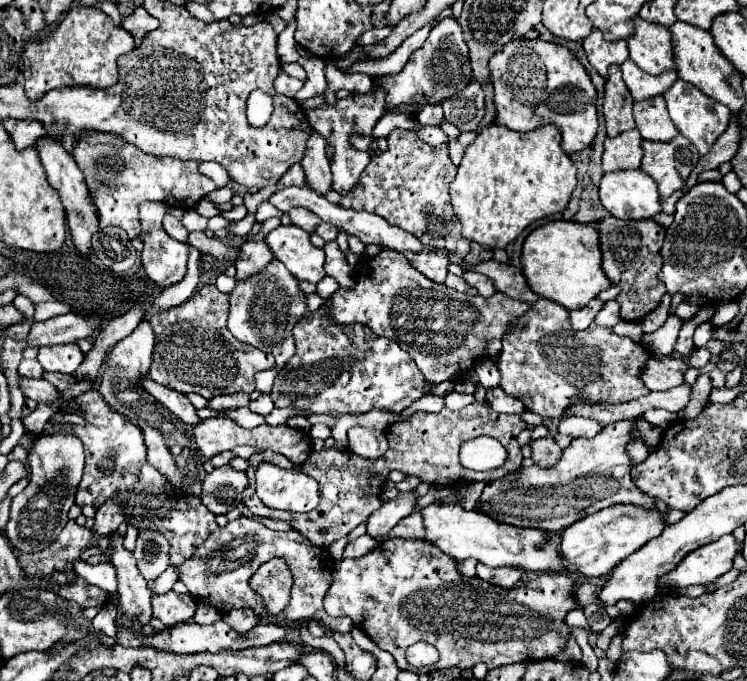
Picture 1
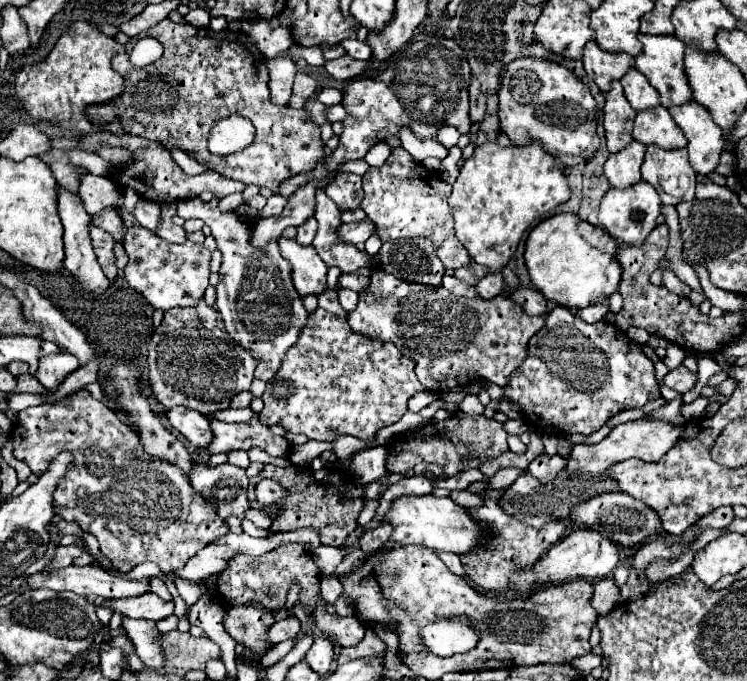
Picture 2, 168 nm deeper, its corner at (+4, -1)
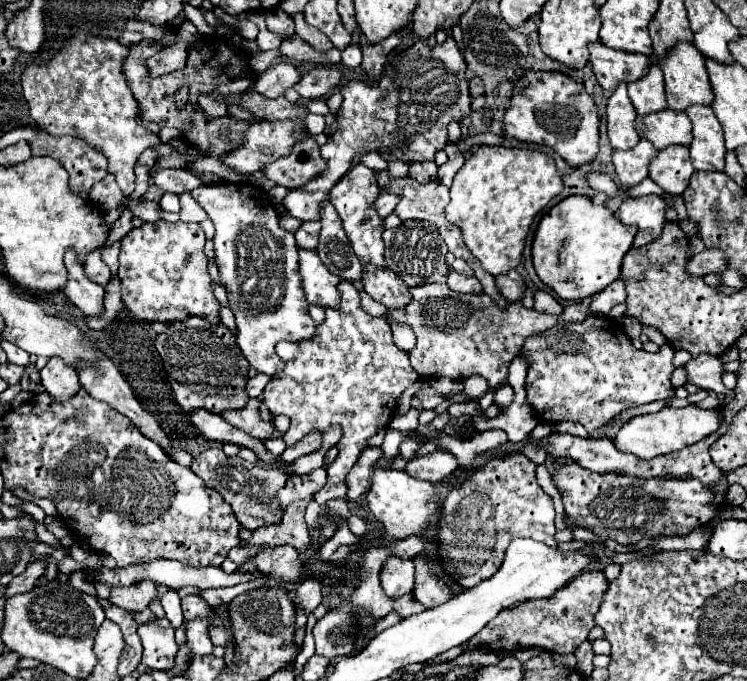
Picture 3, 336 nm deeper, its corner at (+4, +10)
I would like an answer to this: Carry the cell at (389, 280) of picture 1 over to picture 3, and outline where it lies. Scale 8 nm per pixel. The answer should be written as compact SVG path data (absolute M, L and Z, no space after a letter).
M424 284L416 286L410 290L412 292L412 302L406 308L400 310L390 310L390 316L394 316L400 324L408 324L414 334L416 334L416 348L410 352L410 364L412 368L422 376L422 378L452 378L452 380L464 380L472 374L484 376L490 384L490 388L498 388L500 384L506 382L508 376L508 366L510 362L522 354L526 338L532 334L542 334L548 328L554 328L556 324L568 324L572 322L581 322L591 314L589 307L581 303L573 303L564 308L560 318L542 314L536 310L524 308L520 302L510 304L506 310L500 310L492 298L486 294L474 294L474 296L464 296L454 290L450 290L446 284Z

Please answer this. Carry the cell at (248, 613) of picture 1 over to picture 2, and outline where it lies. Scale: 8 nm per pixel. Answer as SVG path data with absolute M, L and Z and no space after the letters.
M238 605L238 607L228 607L224 615L224 629L226 633L252 649L258 655L264 655L270 647L266 641L266 631L274 623L274 615L262 607L262 605Z

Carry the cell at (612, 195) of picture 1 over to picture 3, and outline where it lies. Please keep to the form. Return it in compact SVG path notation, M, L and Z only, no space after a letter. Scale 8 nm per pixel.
M656 194L626 198L626 202L618 210L618 218L624 224L638 226L634 248L642 248L662 234L662 228L666 224L666 200Z

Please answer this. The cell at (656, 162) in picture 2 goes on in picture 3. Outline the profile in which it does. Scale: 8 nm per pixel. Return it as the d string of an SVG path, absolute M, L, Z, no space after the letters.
M668 146L650 164L650 178L672 196L680 196L686 190L692 172L694 166L686 146Z

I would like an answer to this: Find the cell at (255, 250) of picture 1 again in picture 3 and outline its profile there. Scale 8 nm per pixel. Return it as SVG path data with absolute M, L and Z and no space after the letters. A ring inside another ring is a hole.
M452 38L434 48L424 40L416 40L412 48L396 54L392 72L386 72L378 84L366 86L364 82L352 80L340 88L340 94L344 102L336 114L338 130L330 136L328 144L320 148L328 170L306 186L292 190L284 200L284 208L292 210L292 216L302 222L320 220L320 206L328 200L330 188L360 162L364 152L382 152L384 158L402 160L406 164L434 160L436 152L448 144L448 124L454 120L460 122L470 114L466 62ZM434 62L442 62L442 80L428 78Z

